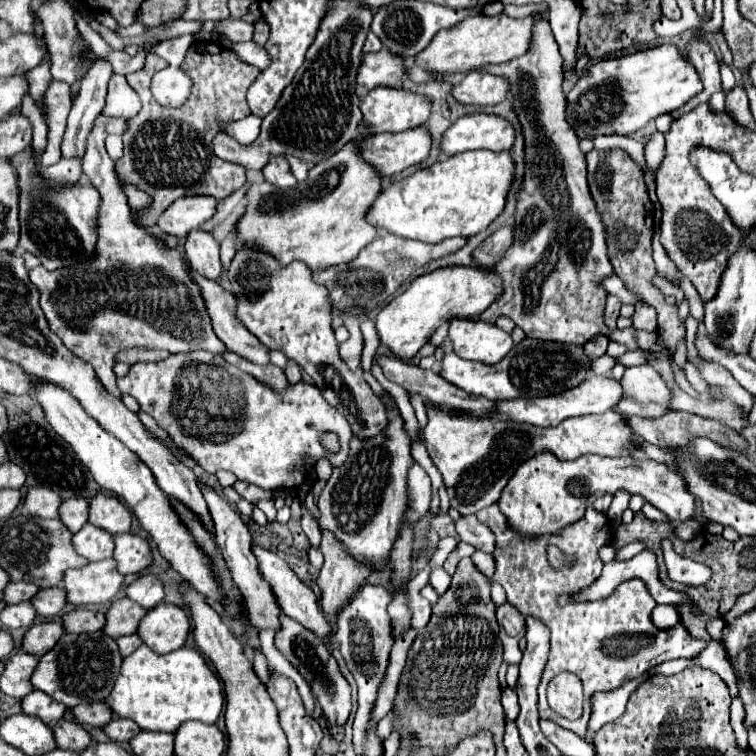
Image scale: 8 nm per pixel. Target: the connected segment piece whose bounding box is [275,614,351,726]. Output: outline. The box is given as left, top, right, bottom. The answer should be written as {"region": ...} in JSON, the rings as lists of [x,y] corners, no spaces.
{"region":[[[281,614],[279,616],[279,630],[275,636],[275,646],[281,654],[285,654],[285,658],[301,672],[301,676],[309,682],[315,698],[321,702],[323,714],[327,716],[331,726],[343,726],[345,720],[349,718],[351,712],[351,686],[349,682],[343,678],[343,674],[339,672],[339,666],[335,662],[335,658],[331,656],[327,644],[323,640],[319,640],[309,628],[305,628],[303,624],[299,624],[297,620],[291,620],[289,616]]]}

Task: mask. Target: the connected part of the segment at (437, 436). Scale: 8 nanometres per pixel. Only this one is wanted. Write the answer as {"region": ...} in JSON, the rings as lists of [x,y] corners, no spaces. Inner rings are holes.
{"region":[[[615,410],[599,416],[569,418],[553,428],[533,428],[531,424],[509,424],[507,420],[497,422],[487,418],[457,420],[455,416],[445,416],[445,412],[429,412],[423,438],[431,460],[447,484],[451,506],[463,516],[477,514],[481,508],[499,502],[501,490],[517,466],[539,452],[551,452],[559,460],[575,460],[585,454],[625,456],[637,446],[633,432],[629,432],[623,416]]]}

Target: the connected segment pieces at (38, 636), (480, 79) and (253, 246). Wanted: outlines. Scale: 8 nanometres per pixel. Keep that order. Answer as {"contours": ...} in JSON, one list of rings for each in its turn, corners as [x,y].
{"contours":[[[[59,620],[35,624],[27,630],[27,634],[23,638],[23,650],[33,656],[43,656],[45,652],[49,652],[53,648],[53,644],[57,644],[57,640],[63,636],[63,632],[65,632],[65,628]]],[[[469,72],[453,84],[451,96],[465,106],[495,106],[509,96],[509,84],[489,72]]],[[[355,140],[347,144],[343,150],[333,154],[329,160],[319,162],[309,170],[309,176],[305,182],[297,182],[295,192],[293,190],[279,190],[267,180],[261,184],[253,184],[247,190],[247,206],[245,214],[237,220],[237,250],[255,250],[265,252],[273,256],[281,266],[287,266],[295,260],[303,262],[311,272],[319,268],[327,268],[333,264],[345,264],[365,248],[365,244],[373,242],[377,238],[377,230],[369,228],[365,224],[365,208],[377,198],[377,190],[381,190],[381,180],[369,164],[357,156]]]]}

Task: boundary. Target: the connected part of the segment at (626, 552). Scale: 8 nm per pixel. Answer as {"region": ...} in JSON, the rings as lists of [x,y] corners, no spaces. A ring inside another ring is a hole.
{"region":[[[635,540],[635,542],[627,544],[625,548],[621,548],[621,552],[619,552],[619,558],[617,558],[617,560],[633,558],[633,556],[637,556],[637,554],[639,554],[639,552],[643,552],[643,550],[645,550],[645,544],[643,544],[641,540]]]}

